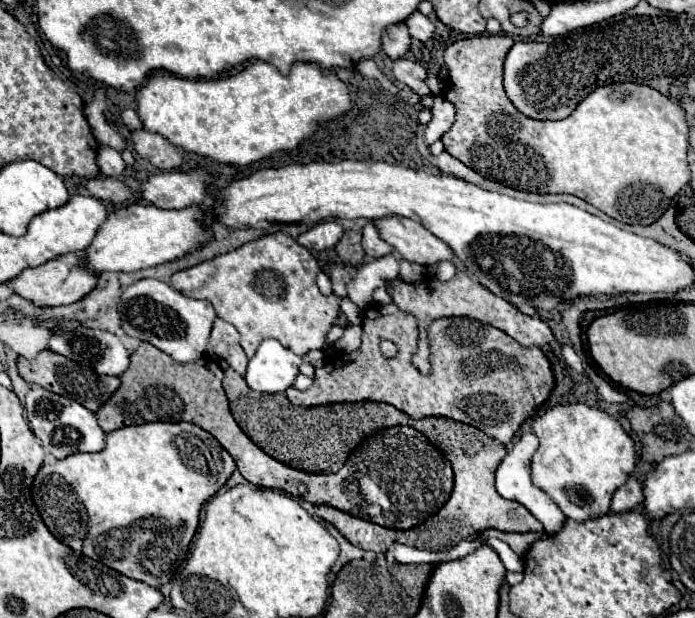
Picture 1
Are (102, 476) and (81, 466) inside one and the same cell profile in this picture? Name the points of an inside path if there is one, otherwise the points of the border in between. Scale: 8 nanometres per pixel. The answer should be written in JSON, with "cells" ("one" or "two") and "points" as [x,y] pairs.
{"cells":"one","points":[[89,475]]}

